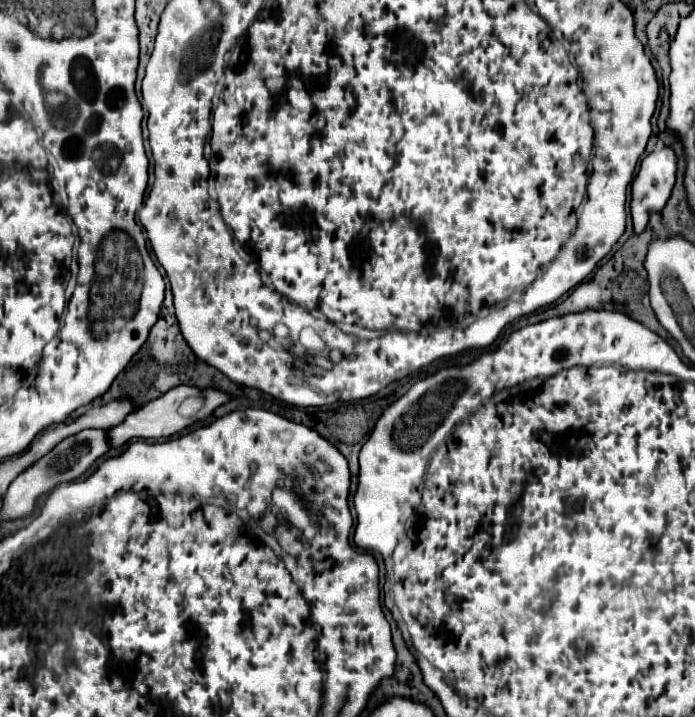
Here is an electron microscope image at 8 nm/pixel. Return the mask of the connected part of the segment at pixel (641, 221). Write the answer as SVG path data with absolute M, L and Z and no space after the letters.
M660 146L642 160L640 172L632 182L630 212L634 232L642 232L648 224L648 216L664 208L676 182L676 168L678 160L670 146Z

